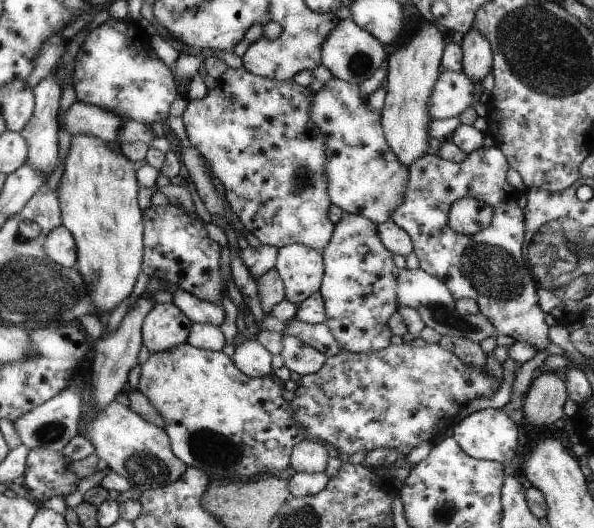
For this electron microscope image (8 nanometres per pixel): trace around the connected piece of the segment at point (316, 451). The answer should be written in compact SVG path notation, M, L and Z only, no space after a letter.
M303 439L292 451L292 465L297 473L323 473L329 456L324 444Z

